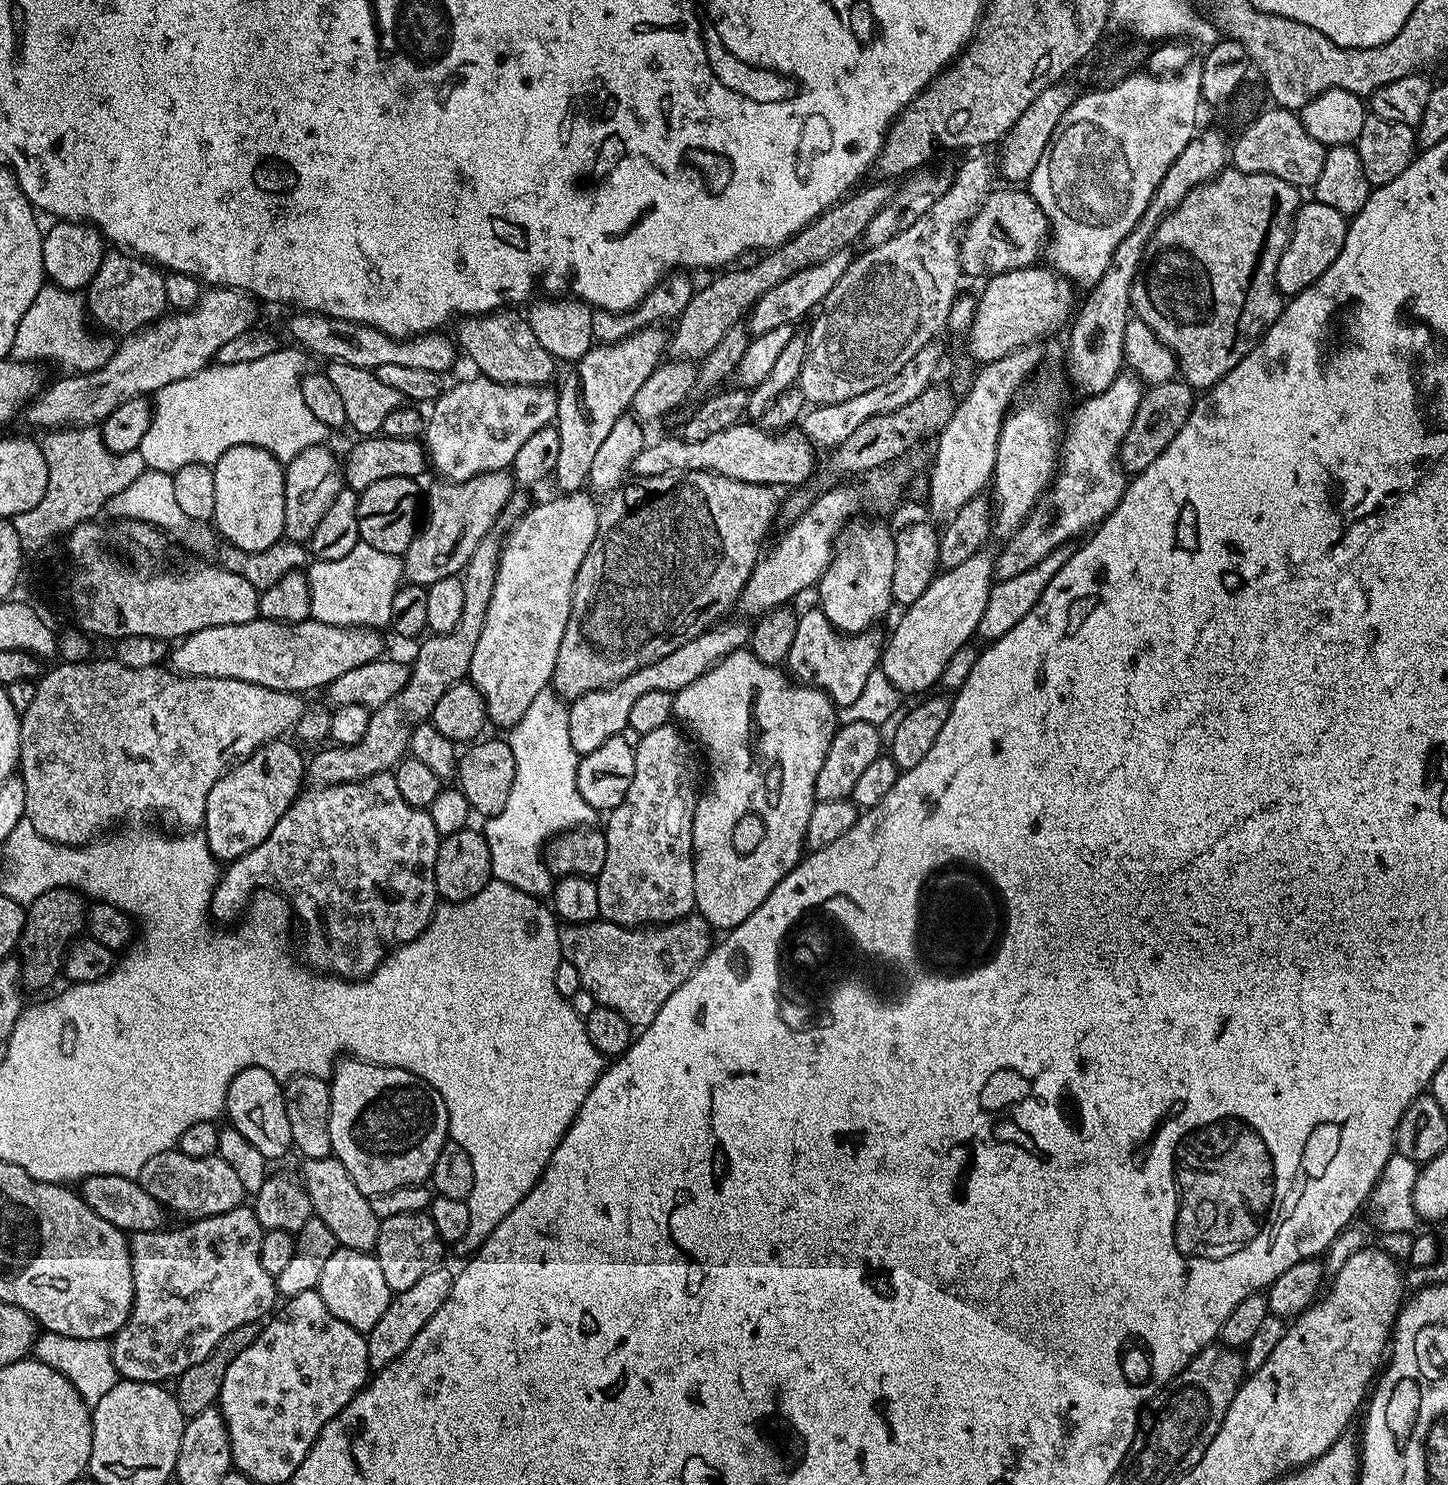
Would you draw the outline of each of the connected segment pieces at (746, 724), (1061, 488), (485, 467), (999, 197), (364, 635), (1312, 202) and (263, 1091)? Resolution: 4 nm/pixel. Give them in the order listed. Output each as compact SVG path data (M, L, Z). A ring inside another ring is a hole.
M751 650L732 652L726 658L722 658L709 672L702 674L702 678L690 682L681 692L675 693L675 698L672 715L687 729L691 739L697 745L700 743L704 747L704 752L708 755L706 772L707 775L708 772L712 775L712 781L709 782L708 789L706 789L706 784L703 791L699 793L696 809L694 810L692 861L694 862L695 911L708 924L711 924L713 929L731 930L738 927L742 922L746 922L746 918L750 918L750 914L754 914L754 910L758 910L758 906L762 906L762 902L766 902L766 898L770 898L770 890L774 890L774 886L778 886L778 882L782 882L782 878L786 878L786 874L793 872L805 855L810 814L814 810L817 801L818 770L822 770L822 762L826 759L826 750L830 750L830 742L834 738L838 727L837 707L820 688L813 688L810 684L797 682L783 667L763 664L761 660L754 656Z
M1121 374L1114 378L1114 382L1106 390L1102 390L1096 396L1081 399L1082 402L1077 406L1072 421L1069 424L1067 421L1066 433L1058 453L1058 471L1049 484L1048 491L1041 496L1032 513L1024 519L1024 525L1003 541L1004 549L998 554L995 553L994 576L997 581L1015 578L1025 570L1030 570L1030 566L1038 566L1038 562L1042 562L1046 554L1058 550L1058 546L1063 544L1072 544L1075 536L1083 537L1089 530L1103 524L1105 518L1116 509L1129 482L1129 477L1120 464L1120 447L1126 438L1126 430L1130 430L1130 422L1134 422L1134 414L1138 414L1144 393L1145 389L1139 376Z
M476 374L473 375L473 380L464 380L461 384L456 384L453 388L445 387L441 391L440 396L431 405L432 413L427 413L426 423L422 435L422 443L427 449L427 459L430 461L431 467L436 467L441 472L445 481L453 480L469 480L483 472L499 472L512 466L515 462L515 454L525 445L526 438L530 438L532 434L542 430L543 427L551 425L556 418L556 401L558 399L557 389L552 389L552 386L541 386L538 384L503 384L502 382L494 382L490 378Z
M1016 186L997 187L988 193L988 196L980 205L978 211L972 215L963 229L960 238L960 266L965 277L984 276L983 278L997 276L1010 270L1019 268L1030 268L1041 259L1046 245L1050 239L1050 229L1046 214L1034 202L1034 198L1027 191Z
M259 618L234 626L210 626L183 637L172 652L171 671L181 676L234 678L273 688L279 692L308 694L311 688L327 689L346 670L383 655L384 642L377 629L340 628L313 618L297 624L283 624Z
M1314 198L1309 199L1309 204L1308 201L1301 203L1292 223L1288 245L1278 262L1276 285L1281 297L1296 296L1318 278L1322 278L1322 274L1326 274L1326 270L1334 262L1334 258L1338 258L1346 242L1348 226L1349 221L1341 212L1334 210L1334 206L1326 206Z
M261 1068L242 1069L234 1078L234 1082L230 1082L228 1093L224 1099L224 1111L227 1123L236 1128L238 1134L242 1134L242 1138L246 1138L246 1142L250 1142L250 1146L255 1146L268 1161L276 1162L276 1160L282 1159L287 1152L293 1151L290 1121L286 1119L284 1084L277 1076L270 1074L270 1070L262 1070Z

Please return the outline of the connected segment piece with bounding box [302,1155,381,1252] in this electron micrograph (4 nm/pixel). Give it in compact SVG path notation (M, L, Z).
M333 1155L304 1160L302 1166L302 1183L312 1203L315 1219L330 1226L330 1234L334 1234L339 1247L372 1252L378 1242L381 1220L374 1214L374 1210L370 1210L368 1197L362 1194L362 1190L358 1190L358 1186L354 1186L354 1178L350 1178L346 1166L342 1166L342 1162L338 1162Z

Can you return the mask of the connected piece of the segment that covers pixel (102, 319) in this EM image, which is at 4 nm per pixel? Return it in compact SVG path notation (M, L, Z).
M123 250L109 251L86 289L87 315L96 319L105 333L127 338L169 311L164 278L165 273L157 265L141 256Z

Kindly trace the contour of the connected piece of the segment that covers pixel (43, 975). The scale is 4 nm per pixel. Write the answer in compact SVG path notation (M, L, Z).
M46 888L36 895L40 896L33 898L32 905L30 903L27 905L24 914L24 929L18 945L18 956L22 961L20 978L25 989L44 988L55 976L59 977L68 945L77 939L86 928L86 900L75 888Z

